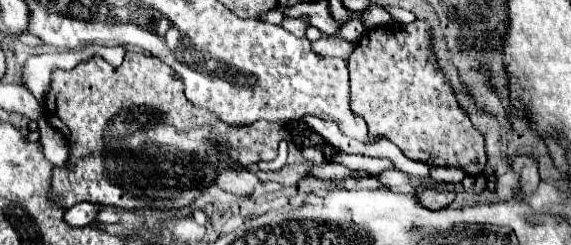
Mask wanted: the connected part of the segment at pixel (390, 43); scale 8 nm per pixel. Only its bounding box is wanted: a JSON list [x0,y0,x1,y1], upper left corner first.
[348,21,486,177]

